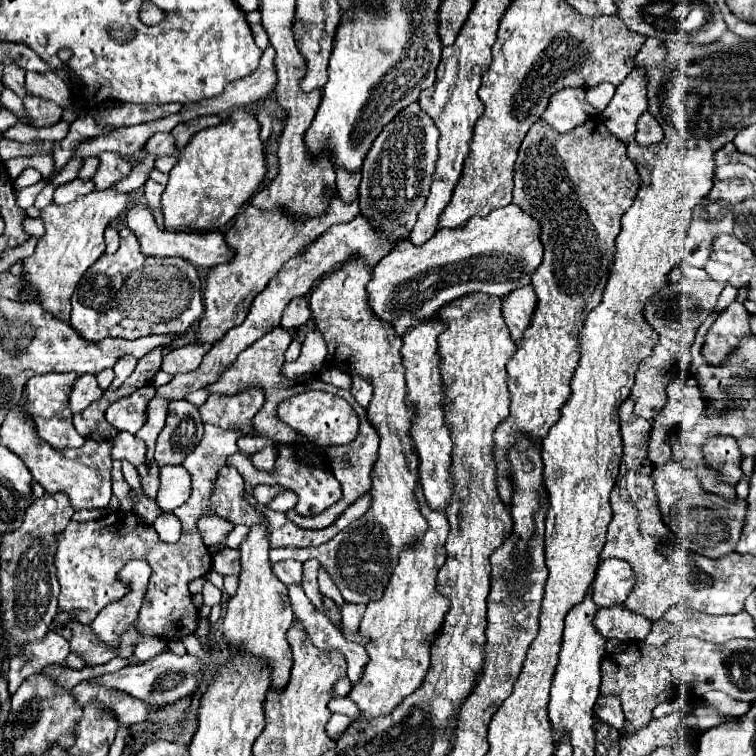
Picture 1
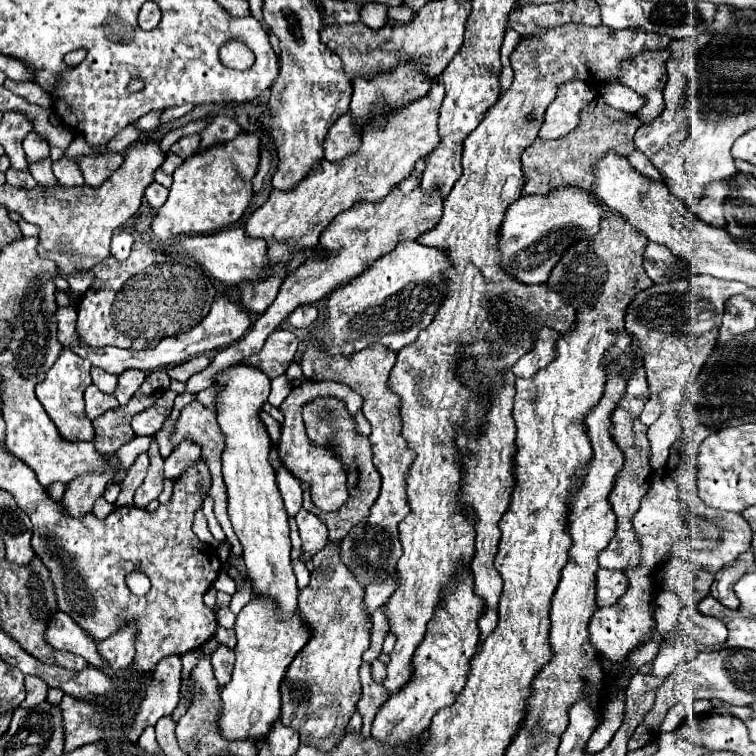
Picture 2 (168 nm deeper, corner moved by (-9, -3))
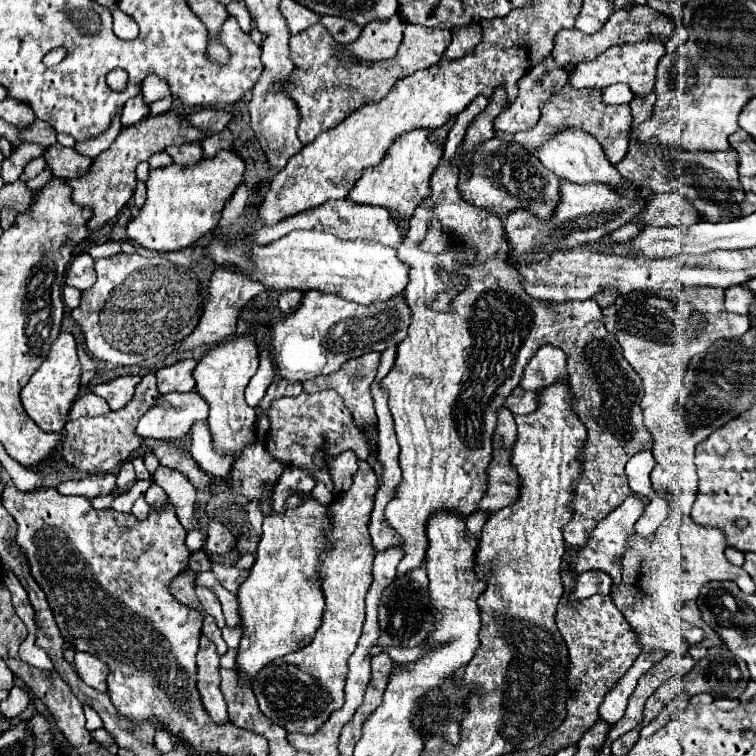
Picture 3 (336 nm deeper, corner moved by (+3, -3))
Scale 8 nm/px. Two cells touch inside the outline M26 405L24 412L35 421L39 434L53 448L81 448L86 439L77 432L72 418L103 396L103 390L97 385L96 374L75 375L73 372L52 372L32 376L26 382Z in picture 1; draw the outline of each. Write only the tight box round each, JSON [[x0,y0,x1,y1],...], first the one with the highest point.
[[24,372,86,450],[70,374,103,414]]

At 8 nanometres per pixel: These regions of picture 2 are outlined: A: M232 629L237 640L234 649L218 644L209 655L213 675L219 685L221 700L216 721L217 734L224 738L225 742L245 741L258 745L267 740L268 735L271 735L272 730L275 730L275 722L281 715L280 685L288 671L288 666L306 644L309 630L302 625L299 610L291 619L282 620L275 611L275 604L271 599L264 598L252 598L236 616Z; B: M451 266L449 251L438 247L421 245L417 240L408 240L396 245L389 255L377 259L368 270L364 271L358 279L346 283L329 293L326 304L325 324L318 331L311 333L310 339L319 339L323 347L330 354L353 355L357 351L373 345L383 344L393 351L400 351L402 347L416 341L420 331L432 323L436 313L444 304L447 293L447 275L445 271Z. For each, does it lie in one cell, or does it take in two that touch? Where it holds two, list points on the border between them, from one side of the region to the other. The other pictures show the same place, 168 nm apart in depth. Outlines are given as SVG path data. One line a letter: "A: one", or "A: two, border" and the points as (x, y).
A: two, border (233, 649), (234, 662), (230, 675), (219, 688)
B: one

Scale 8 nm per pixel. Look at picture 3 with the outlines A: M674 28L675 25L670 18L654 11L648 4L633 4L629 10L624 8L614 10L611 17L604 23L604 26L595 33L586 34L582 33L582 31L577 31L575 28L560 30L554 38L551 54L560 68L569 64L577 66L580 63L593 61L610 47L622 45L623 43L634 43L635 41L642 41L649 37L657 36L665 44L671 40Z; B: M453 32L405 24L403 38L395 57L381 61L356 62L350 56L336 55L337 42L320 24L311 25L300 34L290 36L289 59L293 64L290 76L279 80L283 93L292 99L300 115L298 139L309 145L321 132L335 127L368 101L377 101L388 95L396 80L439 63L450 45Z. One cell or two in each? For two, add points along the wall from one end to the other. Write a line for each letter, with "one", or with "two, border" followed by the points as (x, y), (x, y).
A: one
B: one

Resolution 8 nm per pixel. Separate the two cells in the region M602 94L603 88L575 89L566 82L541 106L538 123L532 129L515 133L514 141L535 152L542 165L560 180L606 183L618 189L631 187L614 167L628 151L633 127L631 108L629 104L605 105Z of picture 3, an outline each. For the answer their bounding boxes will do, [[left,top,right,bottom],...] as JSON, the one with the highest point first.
[[514,82,633,162],[535,127,631,189]]

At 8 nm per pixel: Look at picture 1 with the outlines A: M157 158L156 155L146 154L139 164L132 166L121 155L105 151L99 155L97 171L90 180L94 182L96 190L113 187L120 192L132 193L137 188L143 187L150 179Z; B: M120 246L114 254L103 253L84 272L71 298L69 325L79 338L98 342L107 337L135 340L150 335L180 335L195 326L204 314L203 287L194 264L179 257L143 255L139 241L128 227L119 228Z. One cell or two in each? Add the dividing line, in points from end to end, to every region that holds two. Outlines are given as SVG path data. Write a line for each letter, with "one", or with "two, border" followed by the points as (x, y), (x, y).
A: two, border (132, 166), (127, 176), (111, 186)
B: one

